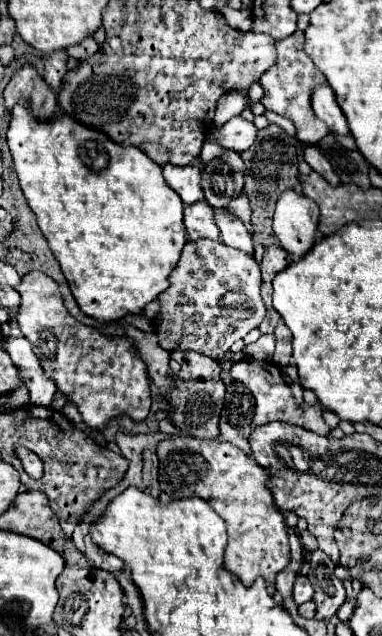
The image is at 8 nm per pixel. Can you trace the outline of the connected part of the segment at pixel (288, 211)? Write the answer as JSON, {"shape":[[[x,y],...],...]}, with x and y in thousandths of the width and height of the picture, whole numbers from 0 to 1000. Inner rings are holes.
{"shape":[[[746,299],[715,340],[715,365],[730,377],[730,387],[767,406],[804,399],[825,384],[830,346],[835,324],[819,314],[767,299]]]}

